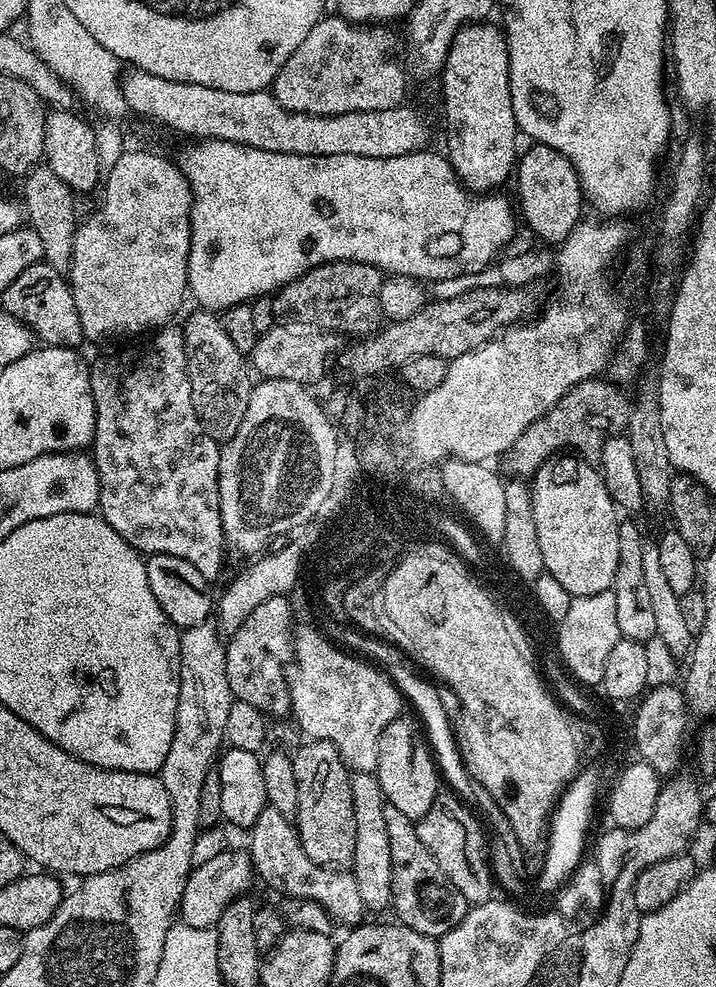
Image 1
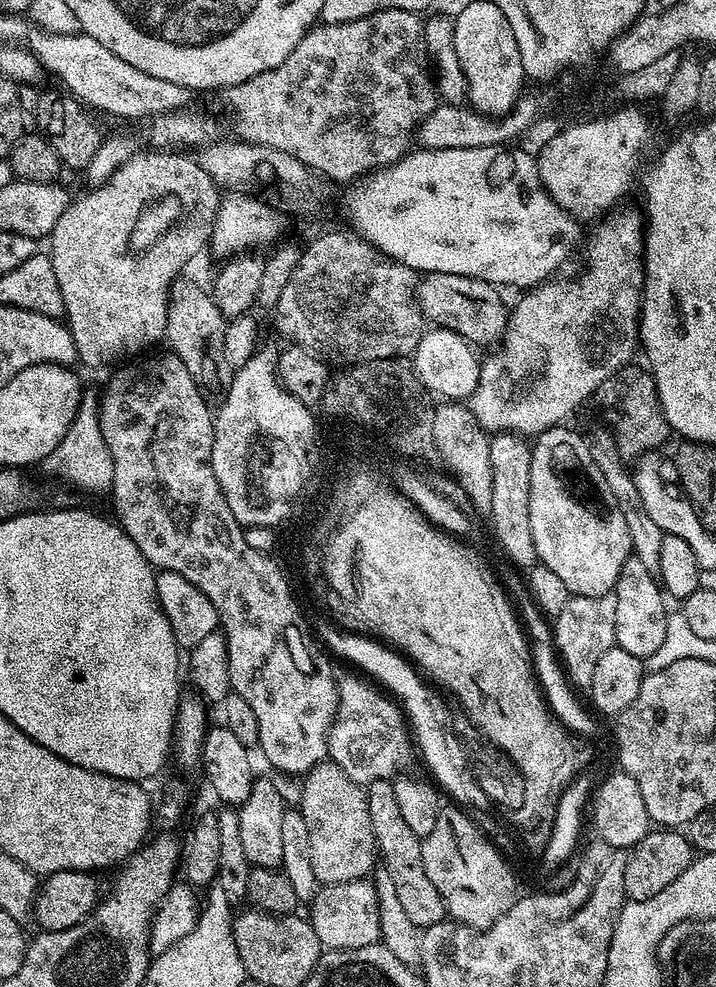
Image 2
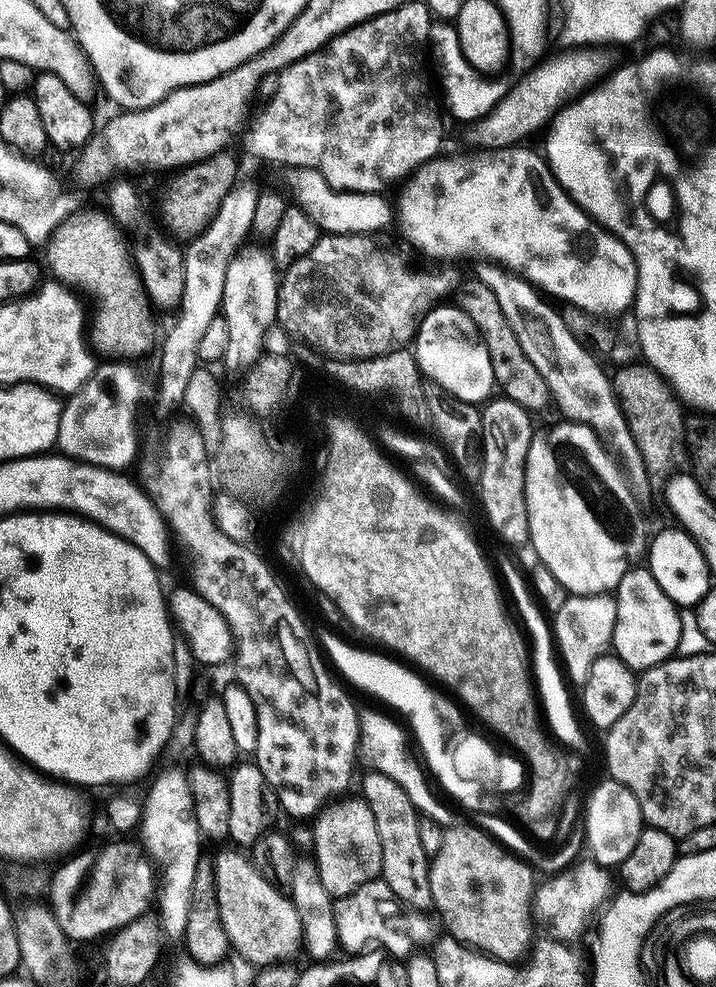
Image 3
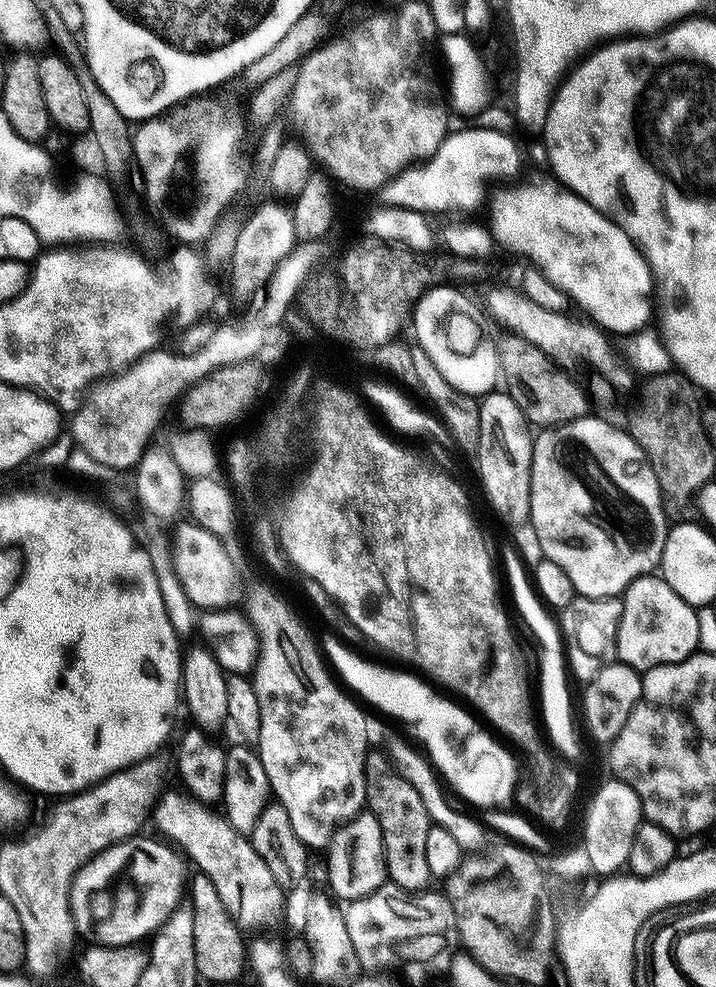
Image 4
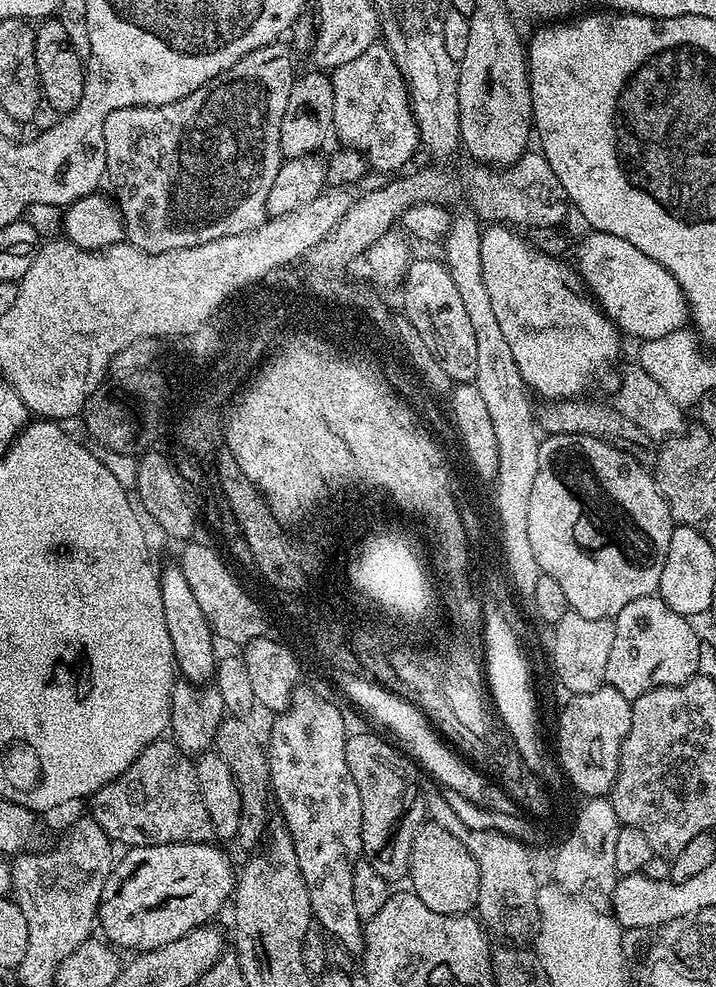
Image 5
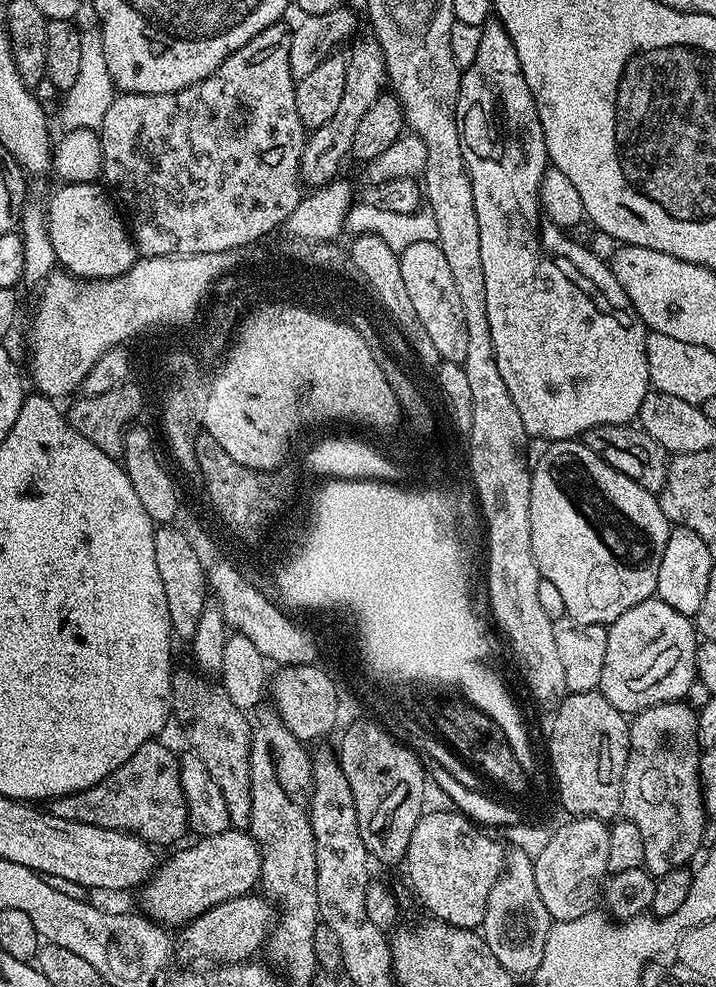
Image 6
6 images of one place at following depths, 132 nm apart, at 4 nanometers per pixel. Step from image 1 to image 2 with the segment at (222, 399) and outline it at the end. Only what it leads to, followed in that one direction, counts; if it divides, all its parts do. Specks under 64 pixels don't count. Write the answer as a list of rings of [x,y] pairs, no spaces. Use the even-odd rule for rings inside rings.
[[[179,277],[168,294],[165,341],[169,349],[181,358],[190,374],[206,384],[216,370],[213,360],[207,354],[206,342],[215,337],[217,339],[223,333],[226,320],[212,300],[211,293],[205,287],[202,289],[194,281],[185,278]]]

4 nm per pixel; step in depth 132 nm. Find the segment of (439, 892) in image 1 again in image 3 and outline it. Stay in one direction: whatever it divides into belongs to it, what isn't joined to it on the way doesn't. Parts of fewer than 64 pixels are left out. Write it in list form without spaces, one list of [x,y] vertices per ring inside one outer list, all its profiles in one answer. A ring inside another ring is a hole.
[[[371,770],[363,773],[364,781],[358,789],[359,795],[370,806],[374,813],[374,823],[378,829],[378,842],[382,842],[382,870],[380,876],[390,886],[392,895],[400,901],[405,909],[413,908],[413,913],[424,914],[433,907],[430,894],[430,854],[422,846],[422,834],[418,834],[421,815],[410,802],[410,794],[394,782],[394,778],[386,778],[386,774]]]

